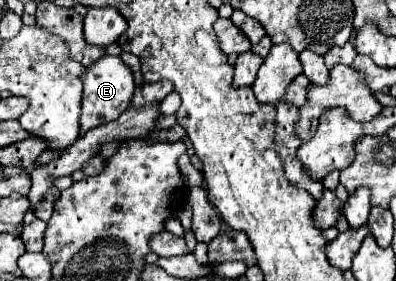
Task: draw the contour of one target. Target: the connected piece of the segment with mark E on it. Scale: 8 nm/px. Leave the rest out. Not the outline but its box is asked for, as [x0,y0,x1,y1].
[80,55,134,131]

